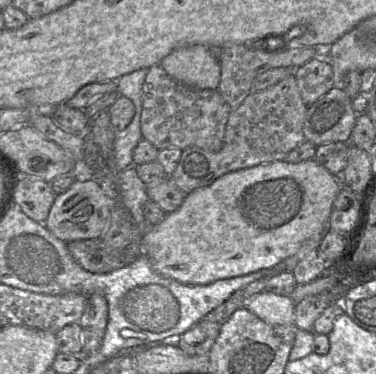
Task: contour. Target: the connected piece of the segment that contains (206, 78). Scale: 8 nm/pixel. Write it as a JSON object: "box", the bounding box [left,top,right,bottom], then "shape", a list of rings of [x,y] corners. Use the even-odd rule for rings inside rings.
{"box":[160,45,220,90],"shape":[[[205,45],[177,48],[160,65],[171,78],[193,89],[217,90],[220,83],[219,60]]]}

